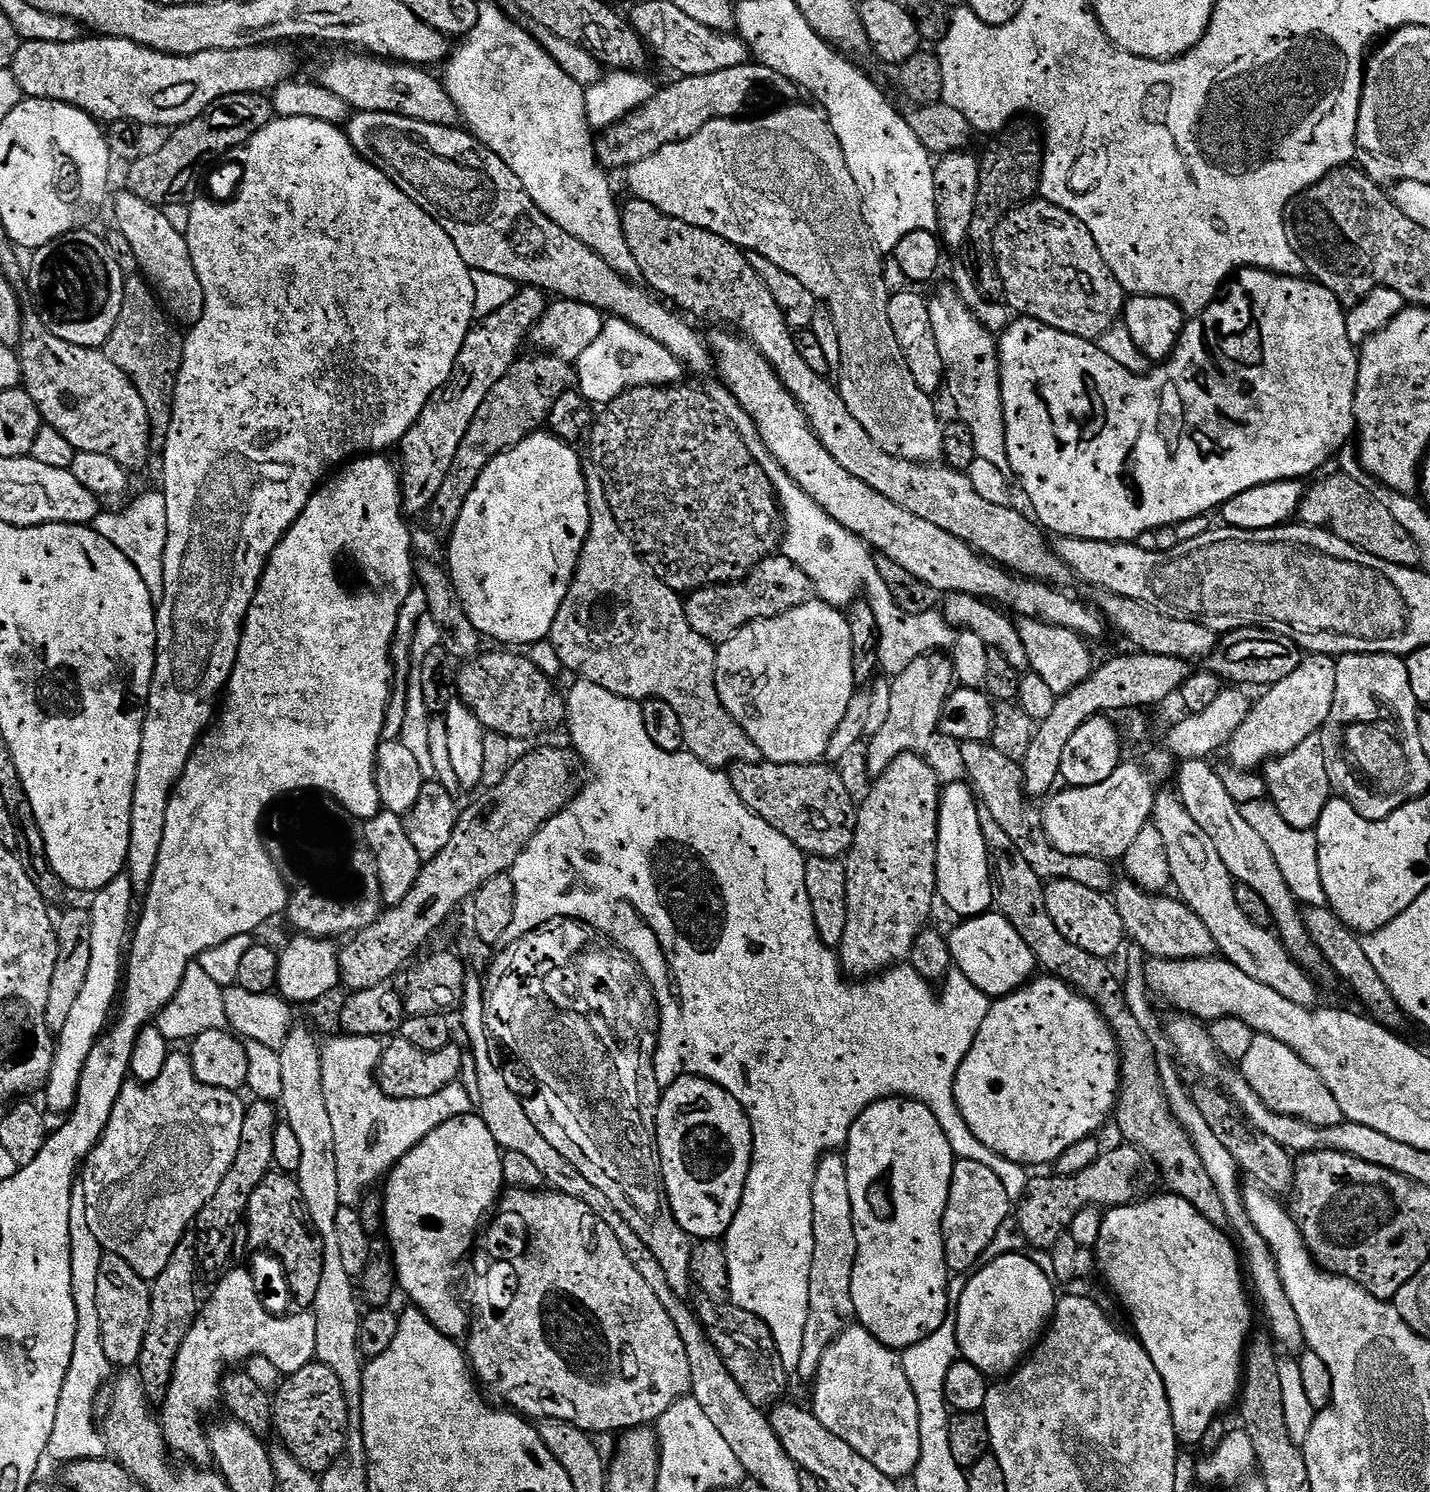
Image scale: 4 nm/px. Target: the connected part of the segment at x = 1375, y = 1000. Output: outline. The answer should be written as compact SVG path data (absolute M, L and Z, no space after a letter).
M1327 906L1322 908L1305 907L1303 914L1308 922L1308 931L1311 932L1313 940L1319 944L1320 951L1323 952L1324 959L1330 965L1331 971L1337 972L1348 983L1349 988L1360 999L1361 1006L1359 1005L1359 1007L1376 1023L1394 1033L1399 1033L1400 1027L1406 1023L1404 1011L1398 1006L1394 994L1390 994L1386 982L1382 982L1378 970L1374 970L1370 958L1366 958L1363 939L1352 929L1347 928L1342 922L1342 918L1338 918L1338 914L1334 914L1332 909Z

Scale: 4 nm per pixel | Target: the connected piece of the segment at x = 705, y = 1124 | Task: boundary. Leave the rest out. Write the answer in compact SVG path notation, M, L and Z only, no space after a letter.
M680 1076L674 1083L663 1089L658 1106L656 1121L656 1149L660 1151L660 1173L664 1175L664 1188L668 1191L668 1201L672 1207L674 1218L682 1230L696 1240L720 1240L728 1235L728 1227L734 1222L734 1214L738 1214L738 1206L744 1197L744 1187L752 1169L752 1127L746 1110L742 1110L740 1103L729 1094L726 1089L703 1076Z

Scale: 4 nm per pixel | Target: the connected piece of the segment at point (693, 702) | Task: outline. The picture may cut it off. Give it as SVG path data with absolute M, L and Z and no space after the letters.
M584 464L584 477L590 502L590 528L582 546L576 577L568 587L566 598L558 610L558 618L554 618L550 637L554 650L558 650L562 666L569 673L577 672L575 675L579 679L594 682L594 686L602 686L602 690L610 690L610 694L618 698L637 702L666 702L675 710L678 718L682 718L684 748L706 766L727 770L738 762L763 761L762 750L754 746L750 734L746 734L746 730L734 722L726 706L722 706L716 685L717 645L702 638L702 634L690 626L681 593L663 584L636 553L630 538L622 534L622 526L618 526L614 518L610 502L606 502L606 490L595 464Z

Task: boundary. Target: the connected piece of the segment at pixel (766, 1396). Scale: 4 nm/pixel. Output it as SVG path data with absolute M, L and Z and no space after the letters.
M701 1295L699 1299L694 1304L694 1311L700 1317L700 1323L704 1325L708 1339L718 1350L722 1362L726 1362L726 1370L730 1370L734 1382L742 1386L746 1398L750 1398L754 1406L764 1410L775 1405L788 1388L790 1372L782 1366L782 1354L778 1354L772 1328L766 1326L762 1318L750 1314L750 1310L742 1310L731 1302L706 1295Z

